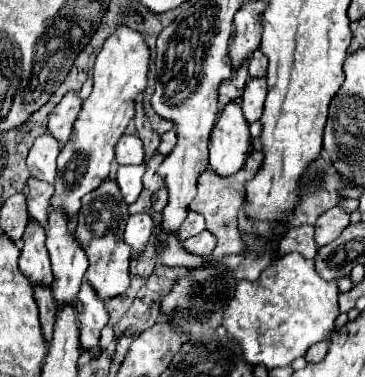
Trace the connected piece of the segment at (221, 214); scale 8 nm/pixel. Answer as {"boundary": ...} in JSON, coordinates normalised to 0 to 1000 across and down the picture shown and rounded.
{"boundary":[[[693,401],[677,416],[671,438],[649,459],[638,459],[627,469],[600,469],[600,464],[584,464],[584,454],[567,448],[540,475],[540,523],[518,538],[518,560],[534,560],[534,565],[556,570],[567,613],[578,613],[595,629],[589,687],[611,687],[627,671],[666,671],[671,666],[671,634],[682,634],[682,629],[660,623],[660,613],[649,602],[649,565],[666,549],[666,538],[671,538],[666,491],[671,491],[671,480],[693,475],[704,448],[715,443],[715,422],[721,422],[715,401]]]}

